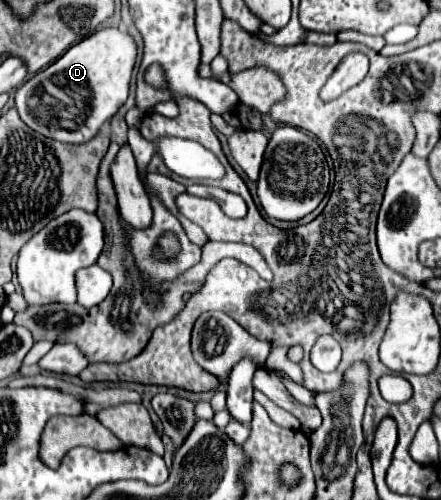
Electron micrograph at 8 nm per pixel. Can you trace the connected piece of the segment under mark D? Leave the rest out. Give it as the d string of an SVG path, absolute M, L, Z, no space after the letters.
M118 28L94 32L16 90L16 110L22 122L58 142L84 144L92 140L126 102L136 54L128 32Z

